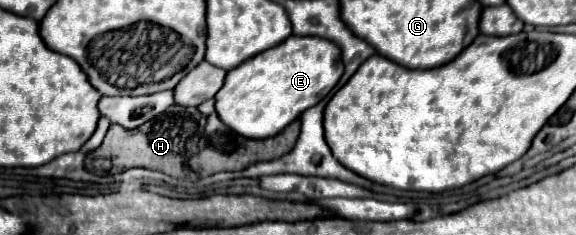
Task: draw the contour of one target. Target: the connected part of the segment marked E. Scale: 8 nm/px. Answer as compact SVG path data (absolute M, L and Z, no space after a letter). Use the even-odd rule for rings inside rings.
M290 36L226 74L226 82L216 94L216 114L244 138L270 138L300 118L304 110L316 106L338 84L342 72L342 54L334 42L316 36Z

